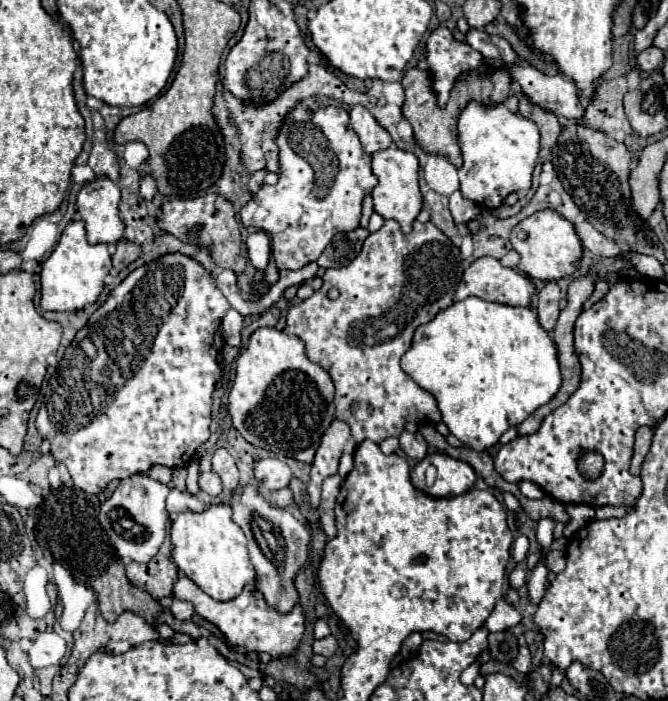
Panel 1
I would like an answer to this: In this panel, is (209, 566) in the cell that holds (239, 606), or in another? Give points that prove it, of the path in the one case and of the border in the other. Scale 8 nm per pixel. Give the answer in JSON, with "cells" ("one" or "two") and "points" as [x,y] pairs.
{"cells":"two","points":[[205,593],[210,595],[212,599],[216,599],[216,601],[230,601],[230,599],[238,597],[244,590],[244,587],[248,585]]}

